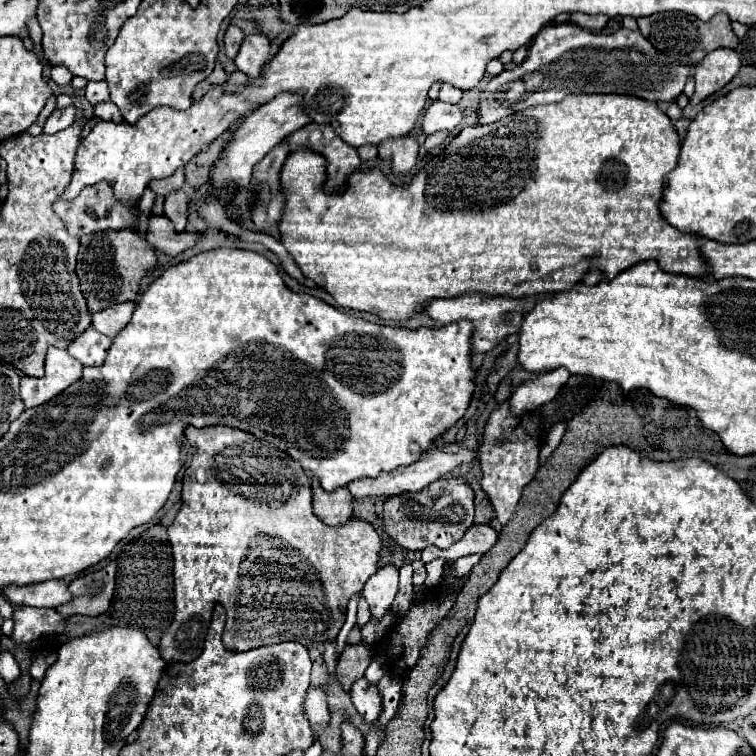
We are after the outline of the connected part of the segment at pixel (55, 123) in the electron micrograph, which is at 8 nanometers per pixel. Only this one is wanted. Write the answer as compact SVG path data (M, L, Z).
M69 106L69 108L65 108L65 110L55 110L49 118L47 118L47 122L45 122L45 126L43 126L43 134L57 134L59 130L65 130L65 128L69 128L71 124L73 124L73 120L75 120L75 108L73 106Z

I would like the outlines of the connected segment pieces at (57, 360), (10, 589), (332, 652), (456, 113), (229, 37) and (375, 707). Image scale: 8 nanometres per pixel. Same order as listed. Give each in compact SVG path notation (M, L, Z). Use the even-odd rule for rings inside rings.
M49 348L45 358L45 376L43 378L21 378L21 398L27 408L41 406L61 394L67 386L81 378L81 362L71 358L65 350Z
M51 580L27 586L5 586L3 596L15 606L35 606L35 608L55 608L69 602L71 594L67 582Z
M327 640L325 642L325 652L323 652L323 660L325 660L325 666L329 668L329 674L335 674L335 668L337 668L337 640Z
M431 102L431 106L425 110L421 118L421 132L425 136L435 134L439 130L455 130L461 122L461 110L457 104L445 104L445 102Z
M231 24L231 26L227 28L227 32L225 32L225 54L227 54L231 60L237 56L243 38L245 38L245 34L243 34L237 26Z
M365 678L357 680L351 688L351 696L355 690L355 708L363 716L365 722L375 722L381 712L381 696L373 684L369 684Z

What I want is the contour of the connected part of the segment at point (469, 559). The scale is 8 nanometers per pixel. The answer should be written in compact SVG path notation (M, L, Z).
M469 554L465 558L459 558L453 562L453 570L457 572L457 576L467 576L471 572L471 566L477 564L481 560L481 554Z

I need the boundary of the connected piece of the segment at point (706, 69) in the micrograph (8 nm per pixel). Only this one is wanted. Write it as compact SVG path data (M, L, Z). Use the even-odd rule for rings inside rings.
M719 48L709 52L701 64L695 66L695 94L691 96L691 104L699 104L719 88L723 88L741 68L739 56L731 48Z

